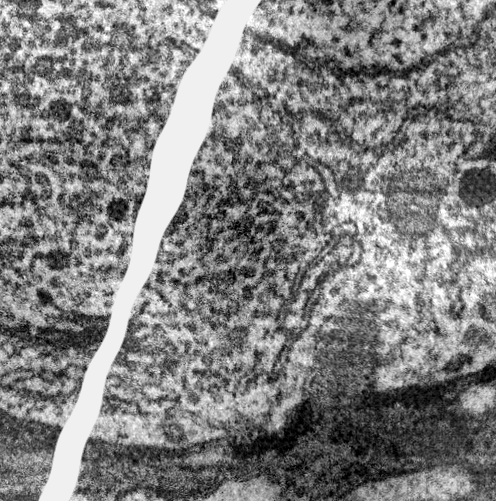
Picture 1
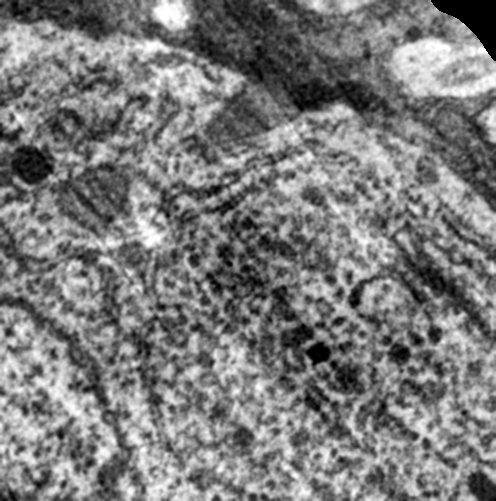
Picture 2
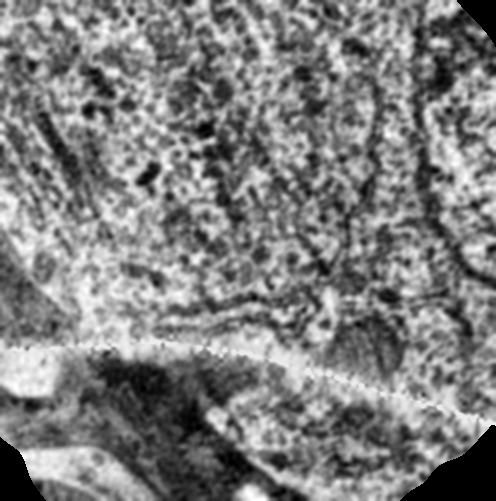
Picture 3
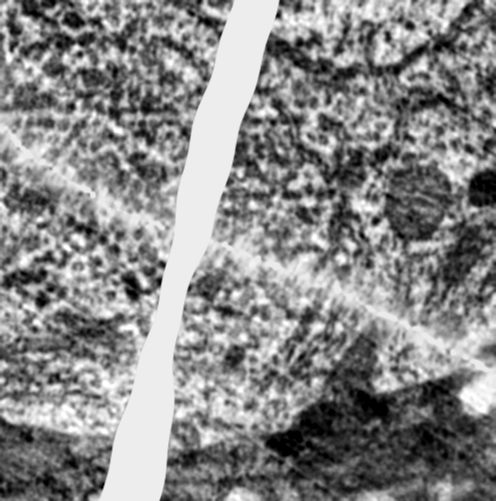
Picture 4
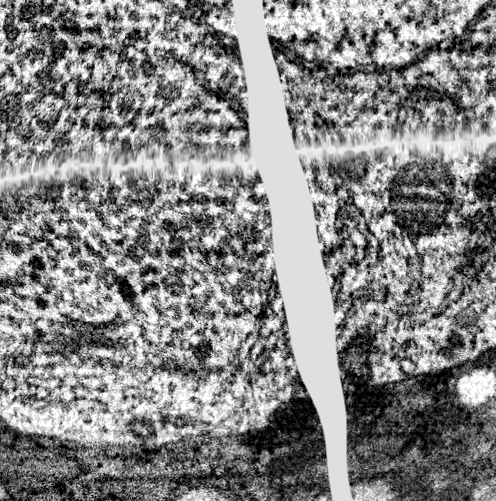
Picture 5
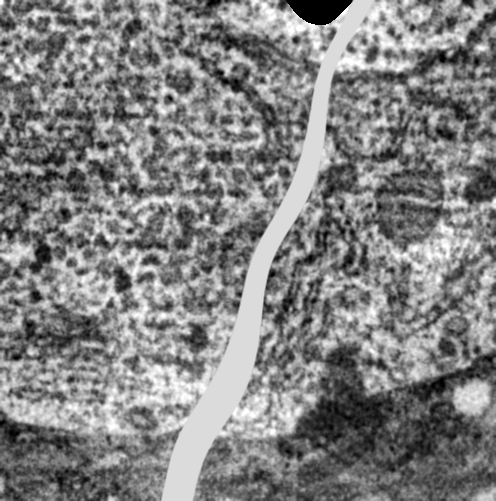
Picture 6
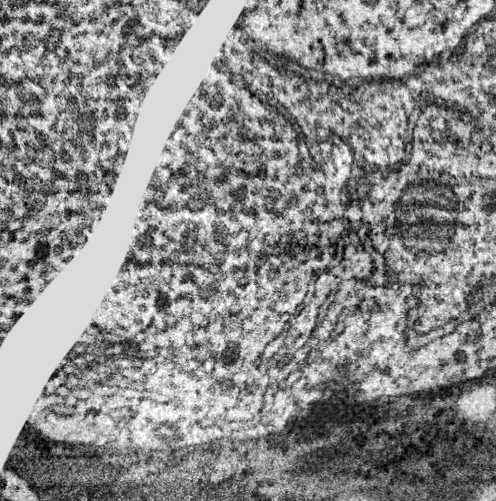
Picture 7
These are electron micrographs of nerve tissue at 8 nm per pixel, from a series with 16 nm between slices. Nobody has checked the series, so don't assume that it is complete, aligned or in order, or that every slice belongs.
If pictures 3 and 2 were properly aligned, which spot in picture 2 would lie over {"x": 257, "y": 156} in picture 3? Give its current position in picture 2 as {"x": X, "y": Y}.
{"x": 259, "y": 344}

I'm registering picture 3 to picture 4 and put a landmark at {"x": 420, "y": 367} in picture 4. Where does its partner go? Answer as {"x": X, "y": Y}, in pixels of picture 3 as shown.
{"x": 247, "y": 439}

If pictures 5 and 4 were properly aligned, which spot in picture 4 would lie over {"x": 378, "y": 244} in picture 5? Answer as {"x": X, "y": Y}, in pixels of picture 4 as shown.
{"x": 371, "y": 250}

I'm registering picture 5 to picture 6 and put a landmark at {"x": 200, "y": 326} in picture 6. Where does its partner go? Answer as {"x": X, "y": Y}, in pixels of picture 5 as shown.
{"x": 206, "y": 335}

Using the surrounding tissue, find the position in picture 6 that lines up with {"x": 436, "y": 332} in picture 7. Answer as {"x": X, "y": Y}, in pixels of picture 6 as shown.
{"x": 420, "y": 321}

